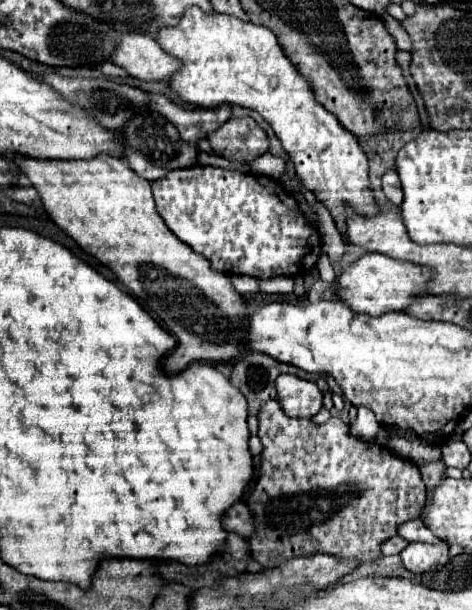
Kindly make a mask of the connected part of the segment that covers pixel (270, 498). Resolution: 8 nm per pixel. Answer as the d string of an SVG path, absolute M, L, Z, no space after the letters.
M270 400L258 412L258 420L258 436L264 450L246 504L256 524L256 534L250 538L252 558L262 566L280 566L290 558L318 552L334 554L336 558L358 558L358 566L372 564L382 556L382 542L398 534L400 522L420 516L426 502L426 486L416 464L392 454L392 450L382 444L350 436L348 426L340 418L330 418L318 426L312 420L286 416L280 402Z

